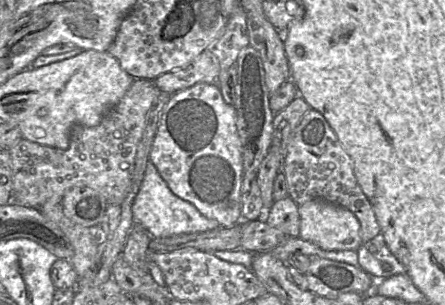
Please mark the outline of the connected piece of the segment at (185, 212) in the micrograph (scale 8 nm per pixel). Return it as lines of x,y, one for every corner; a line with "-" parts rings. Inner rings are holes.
150,161
147,164
142,183
134,199
132,214
134,225
144,228
152,238
210,231
220,226
216,220
205,217
194,205
176,196

